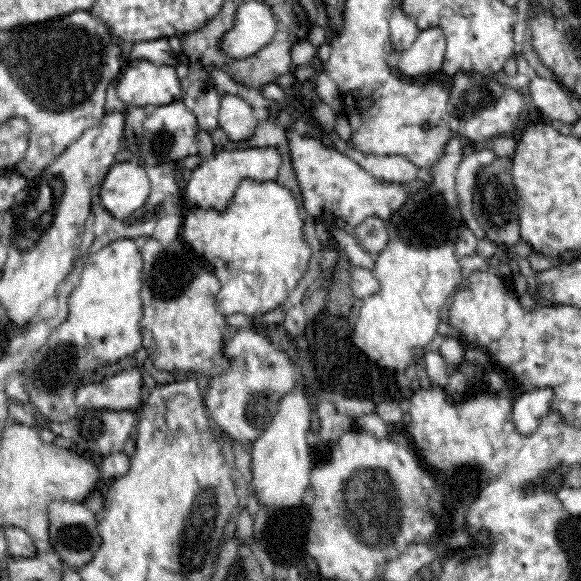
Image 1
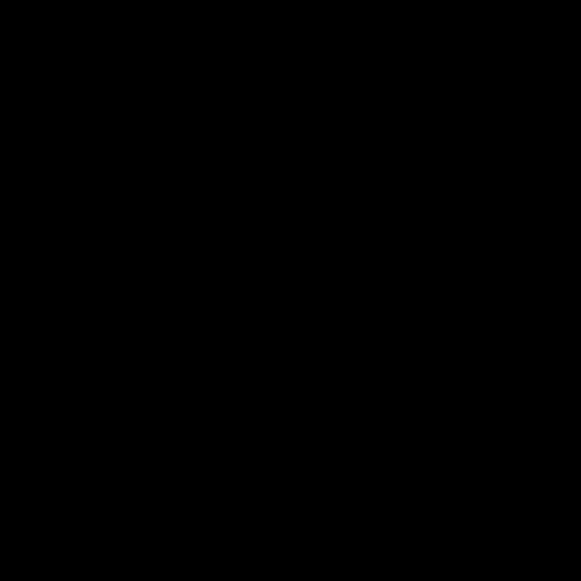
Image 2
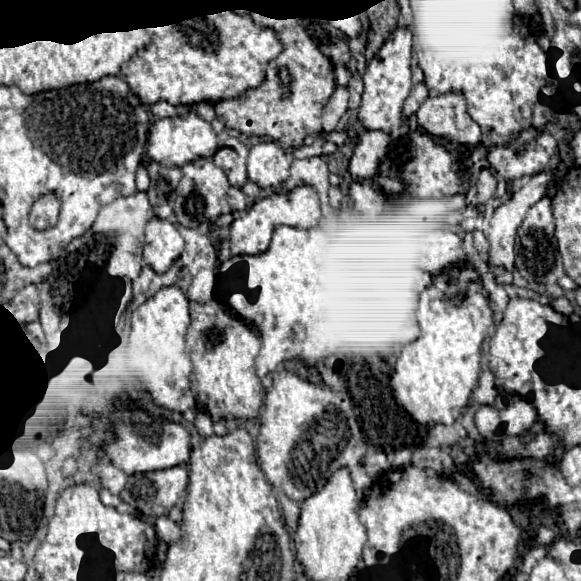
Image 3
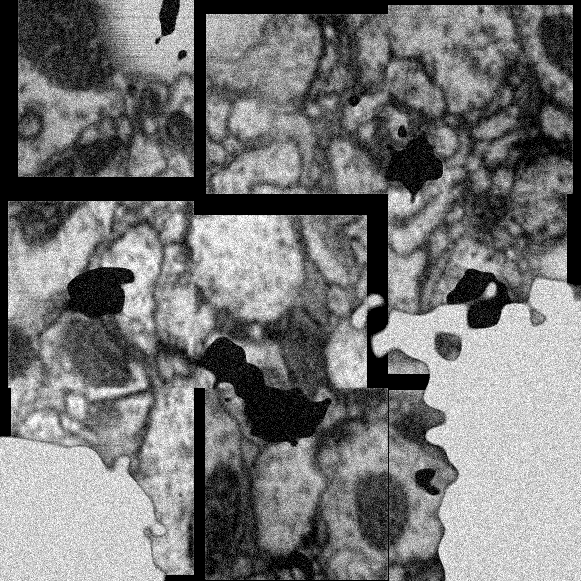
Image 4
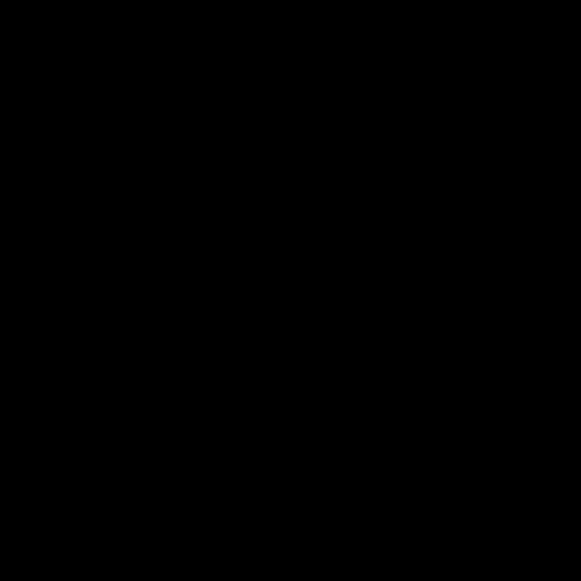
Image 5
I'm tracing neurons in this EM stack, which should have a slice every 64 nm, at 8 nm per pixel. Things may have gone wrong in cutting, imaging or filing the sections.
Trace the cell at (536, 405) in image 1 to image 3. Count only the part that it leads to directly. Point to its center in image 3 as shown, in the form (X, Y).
(576, 466)

